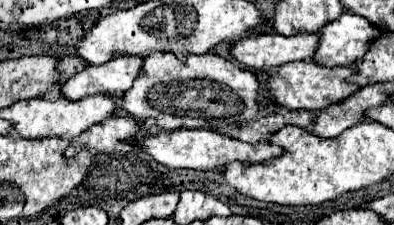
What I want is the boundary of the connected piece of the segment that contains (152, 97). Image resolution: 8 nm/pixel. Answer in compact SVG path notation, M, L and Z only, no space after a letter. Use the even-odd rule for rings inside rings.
M157 51L145 57L143 71L125 93L121 107L139 121L155 117L163 129L241 127L261 111L259 81L253 71L217 53L187 53L187 59L181 61L171 51Z

